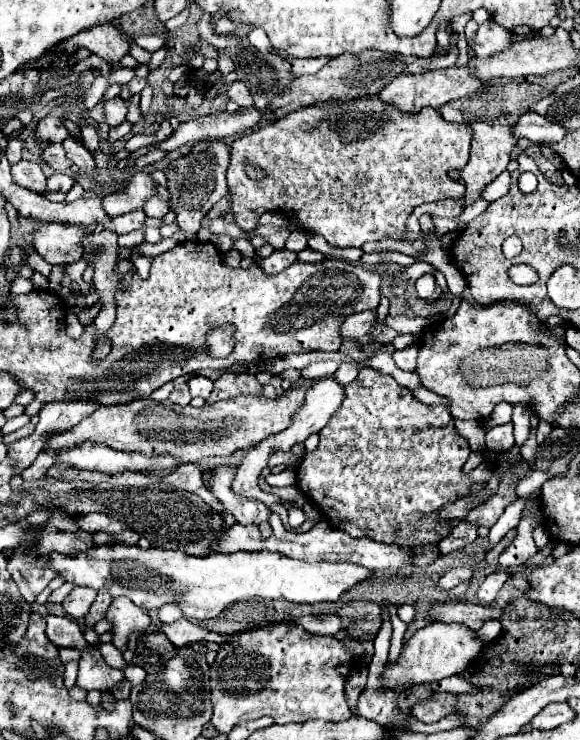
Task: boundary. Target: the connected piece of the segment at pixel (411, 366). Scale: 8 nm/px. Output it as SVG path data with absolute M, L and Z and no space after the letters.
M412 345L412 347L402 349L402 351L394 351L392 357L394 357L394 363L402 371L414 371L416 369L416 357L418 357L418 345Z

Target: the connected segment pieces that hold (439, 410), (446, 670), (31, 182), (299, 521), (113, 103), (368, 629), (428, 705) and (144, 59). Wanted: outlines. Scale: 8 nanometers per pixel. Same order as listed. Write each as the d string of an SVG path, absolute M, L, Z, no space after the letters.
M366 367L352 383L344 385L340 409L320 431L318 449L302 457L296 467L296 479L308 501L320 509L332 527L352 537L372 537L374 541L416 547L440 543L450 533L450 521L442 521L438 509L456 501L474 481L490 479L492 471L488 467L476 467L470 473L462 473L470 453L470 443L458 435L444 405L424 405L416 401L406 387L400 387L394 377Z
M428 623L426 627L422 627L420 631L416 631L406 645L402 647L402 653L398 655L396 661L388 661L384 671L382 671L382 691L392 691L396 687L406 687L408 685L418 685L418 683L432 683L432 681L440 681L444 677L456 675L460 671L464 671L468 665L472 665L472 661L476 661L476 657L480 657L482 653L482 645L480 641L474 637L474 631L470 631L464 625L456 625L456 623Z
M26 159L12 165L12 179L26 189L32 189L34 193L42 193L46 189L46 175L42 173L40 165L30 163Z
M290 507L288 508L288 522L292 528L301 526L306 521L304 511L300 508Z
M114 97L110 101L104 103L104 119L110 127L120 125L126 119L126 103L122 101L122 97Z
M350 601L346 603L342 609L334 611L334 615L340 617L348 617L354 619L356 623L350 625L346 631L350 633L352 639L360 639L362 635L372 635L376 637L376 633L380 631L382 625L382 607L374 601Z
M438 693L432 699L418 703L412 709L412 713L416 715L418 721L434 723L434 721L440 721L442 717L450 715L456 709L454 705L456 705L456 695L452 695L452 693Z
M131 41L130 43L129 54L133 56L138 61L138 63L148 65L152 54L139 47L135 42Z

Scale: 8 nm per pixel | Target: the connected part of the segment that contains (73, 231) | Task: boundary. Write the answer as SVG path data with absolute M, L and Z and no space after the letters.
M50 223L34 233L34 247L48 263L74 263L82 257L82 241L92 233L88 227Z

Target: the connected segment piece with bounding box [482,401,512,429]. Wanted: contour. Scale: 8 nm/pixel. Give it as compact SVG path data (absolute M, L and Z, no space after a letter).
M500 401L500 403L496 405L496 409L490 413L490 417L488 417L482 425L484 425L484 429L492 429L492 427L496 427L496 425L508 423L510 417L512 417L512 405L506 403L506 401Z

